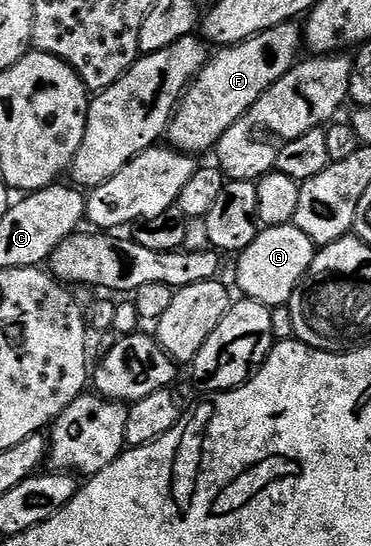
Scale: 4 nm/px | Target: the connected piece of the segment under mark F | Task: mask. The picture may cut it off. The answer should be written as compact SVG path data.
M288 22L273 26L273 30L265 30L240 44L220 47L216 51L219 53L208 59L179 99L165 133L170 147L188 154L210 153L219 143L221 134L225 134L225 130L229 130L229 126L233 126L233 122L237 122L237 118L241 118L241 114L245 114L245 110L249 110L249 106L253 106L269 86L295 67L301 56L299 44L301 48L304 40L300 25Z

